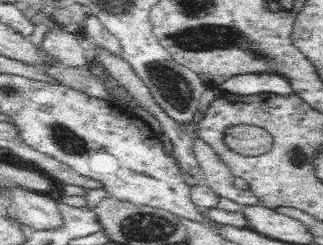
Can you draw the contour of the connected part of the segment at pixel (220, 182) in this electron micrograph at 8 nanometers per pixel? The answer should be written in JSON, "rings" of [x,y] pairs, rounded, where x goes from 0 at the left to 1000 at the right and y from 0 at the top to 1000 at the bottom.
{"rings":[[[598,571],[598,624],[613,657],[613,694],[632,710],[622,747],[650,763],[675,804],[706,808],[746,837],[793,837],[796,816],[752,767],[724,751],[718,706],[681,653],[681,641],[641,592],[616,571]]]}

